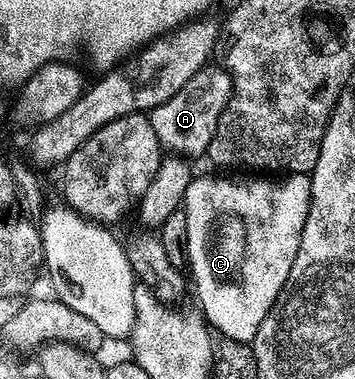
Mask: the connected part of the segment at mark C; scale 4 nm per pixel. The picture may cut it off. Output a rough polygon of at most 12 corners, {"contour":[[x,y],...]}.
{"contour":[[195,175],[186,260],[250,342],[296,262],[310,178]]}

